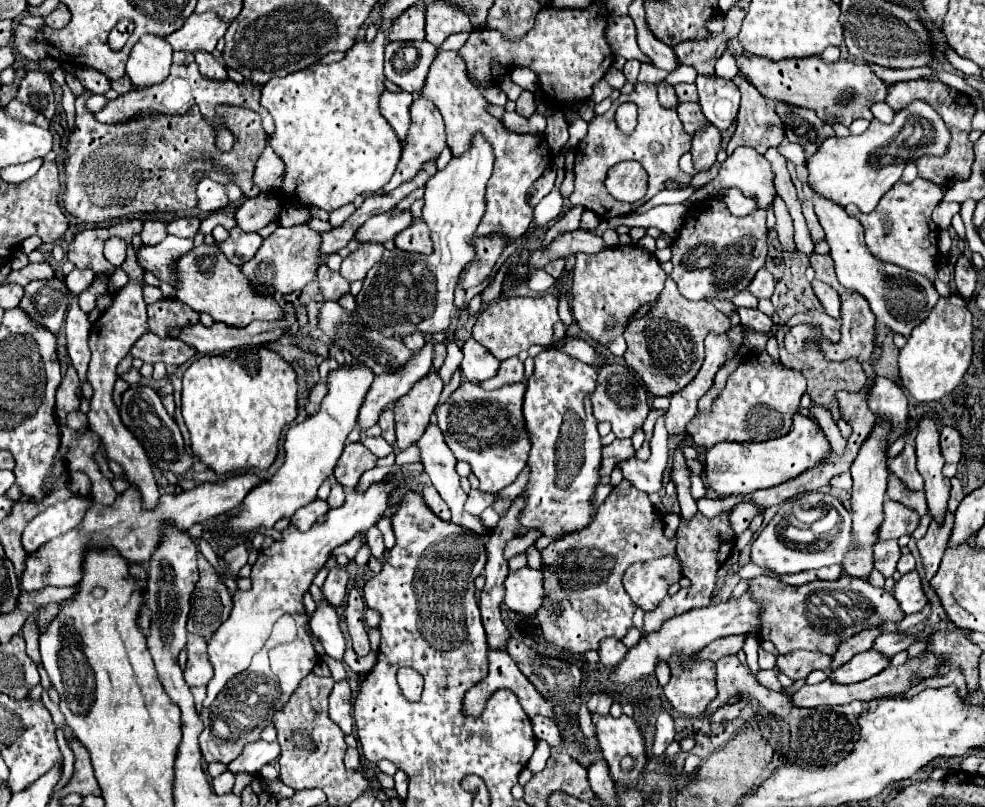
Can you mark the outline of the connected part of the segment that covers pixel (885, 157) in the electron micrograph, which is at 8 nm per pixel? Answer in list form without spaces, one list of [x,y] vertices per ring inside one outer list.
[[[916,100],[902,108],[892,124],[882,124],[878,120],[870,122],[870,128],[860,136],[830,138],[820,144],[818,152],[806,158],[808,180],[806,184],[826,200],[838,206],[856,204],[862,212],[872,212],[880,198],[900,180],[902,170],[908,162],[918,160],[924,154],[942,156],[948,148],[950,132],[940,120],[940,116],[928,108],[926,102]]]

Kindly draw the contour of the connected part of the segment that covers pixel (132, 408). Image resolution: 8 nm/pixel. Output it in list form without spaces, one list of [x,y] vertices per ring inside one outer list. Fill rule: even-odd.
[[[140,384],[140,386],[132,386],[122,394],[122,404],[120,404],[120,418],[126,424],[126,428],[140,440],[140,444],[144,444],[144,450],[148,452],[150,462],[160,468],[160,470],[170,470],[174,474],[184,474],[194,458],[188,454],[184,456],[184,440],[182,434],[174,422],[174,418],[166,412],[166,408],[162,406],[160,396],[156,394],[154,388],[150,388],[148,384]]]

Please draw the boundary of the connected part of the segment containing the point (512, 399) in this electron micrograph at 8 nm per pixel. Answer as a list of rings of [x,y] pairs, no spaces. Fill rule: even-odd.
[[[464,380],[436,412],[438,428],[442,430],[446,444],[458,460],[472,466],[482,492],[500,492],[510,486],[528,462],[528,448],[532,442],[528,432],[524,432],[524,416],[520,412],[524,404],[524,388],[524,382],[516,382],[494,392],[486,392]]]

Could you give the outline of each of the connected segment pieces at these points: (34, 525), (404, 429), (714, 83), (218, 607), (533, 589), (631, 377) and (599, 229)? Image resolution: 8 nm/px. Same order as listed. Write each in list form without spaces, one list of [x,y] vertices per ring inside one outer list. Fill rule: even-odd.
[[[72,496],[68,502],[58,502],[46,508],[42,514],[38,514],[34,520],[28,522],[22,534],[22,544],[26,552],[32,554],[42,544],[74,528],[82,520],[88,508],[90,508],[90,502],[82,496]]]
[[[428,374],[414,384],[414,388],[394,404],[396,414],[396,446],[406,450],[416,444],[428,426],[430,414],[442,394],[442,380],[438,374]]]
[[[698,76],[696,86],[704,116],[718,130],[726,130],[738,114],[738,106],[740,106],[738,86],[732,80],[724,80],[718,76],[710,76],[710,78]]]
[[[198,554],[198,570],[200,580],[196,582],[196,590],[192,594],[188,632],[202,636],[208,642],[220,624],[228,620],[232,610],[232,596],[218,580],[218,572],[210,566],[210,562],[206,562],[202,554]]]
[[[520,568],[510,572],[504,582],[504,604],[508,610],[520,614],[534,614],[542,604],[542,574],[534,568]]]
[[[606,364],[598,372],[598,386],[592,394],[592,410],[598,422],[608,420],[612,424],[612,432],[616,438],[632,438],[636,430],[642,428],[650,406],[648,406],[648,392],[636,372],[632,372],[624,364]]]
[[[668,204],[668,206],[656,206],[644,214],[628,214],[624,218],[611,218],[608,220],[602,219],[600,224],[590,233],[596,236],[602,236],[607,229],[615,229],[620,225],[628,227],[642,227],[654,226],[666,234],[670,234],[670,238],[674,240],[680,232],[682,226],[682,218],[686,214],[686,204]]]

